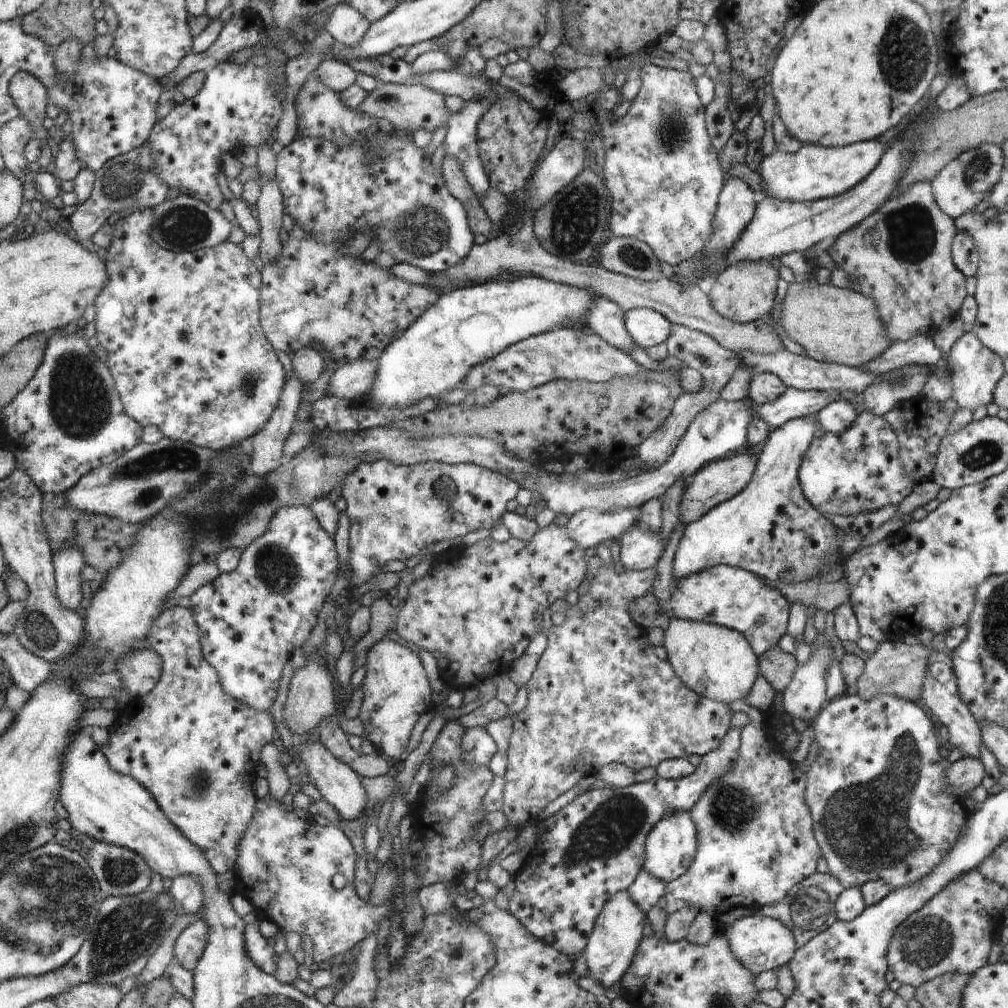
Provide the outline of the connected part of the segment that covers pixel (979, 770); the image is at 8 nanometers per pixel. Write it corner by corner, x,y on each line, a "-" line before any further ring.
969,756
951,763
949,773
946,773
950,788
961,798
968,791
982,785
984,775
985,769
982,761

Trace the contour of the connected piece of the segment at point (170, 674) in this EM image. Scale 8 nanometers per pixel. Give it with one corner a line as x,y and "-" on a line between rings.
175,606
166,609
157,618
157,621
153,622
147,639
152,649
163,658
164,669
161,674
161,680
157,682
157,685
145,697
140,698
138,703
136,701
128,702
119,710
114,724
110,728
107,728
109,732
108,741
101,750
105,754
112,770
118,771
123,775
130,775
141,783
143,787
146,787
146,790
150,791
150,794
156,799
161,809
165,811
166,816
182,830
185,837
190,839
190,842
193,842
200,848
213,870
218,873
224,873
236,867
241,838
254,813
256,813
256,798
254,798
252,784
254,784
254,778
256,778
256,766
261,761
260,749
266,743
272,743
277,739
277,731
274,727
270,711
259,711
242,701
237,701
221,687
216,669
202,654
198,634
198,625
194,620
194,613
190,607

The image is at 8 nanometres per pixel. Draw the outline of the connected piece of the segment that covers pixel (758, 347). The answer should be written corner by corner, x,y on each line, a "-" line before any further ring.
528,211
523,216
524,226
516,234
502,234
498,238
487,239
486,242
473,246
466,260
462,261
461,264
454,265
453,268
444,273
437,273
435,276
437,283
435,286
434,284
430,284
430,286
434,287
441,296
448,290
471,287
489,280
496,281
509,274
521,274
523,276
535,274
555,283
590,289
596,295
615,302
625,312
636,307
646,307
658,311
665,315
671,323
699,330
713,337
720,346
731,349
737,355
744,350
768,354
785,348
778,337
780,330
764,323
762,319
742,324
730,322
727,318
720,316
714,310
710,296
704,293
697,284
686,283
681,285
676,281
670,281
665,276
654,281
639,281
610,272
604,267
575,263
560,258
558,255
553,255
550,251
544,250
532,232
533,212

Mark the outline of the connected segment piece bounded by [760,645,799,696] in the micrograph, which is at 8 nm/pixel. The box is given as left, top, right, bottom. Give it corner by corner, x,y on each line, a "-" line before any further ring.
778,645
761,654
761,673
769,679
779,696
790,684
792,675
799,665
794,654
784,652

